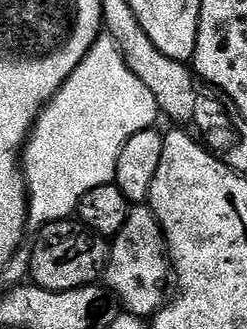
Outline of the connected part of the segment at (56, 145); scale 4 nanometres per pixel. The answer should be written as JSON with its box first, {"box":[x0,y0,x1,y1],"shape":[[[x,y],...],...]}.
{"box":[22,33,157,229],"shape":[[[104,33],[88,51],[60,92],[40,112],[22,152],[24,181],[28,184],[28,221],[39,229],[47,223],[72,219],[90,189],[113,182],[118,157],[134,133],[157,126],[154,93],[126,65],[115,39]]]}

